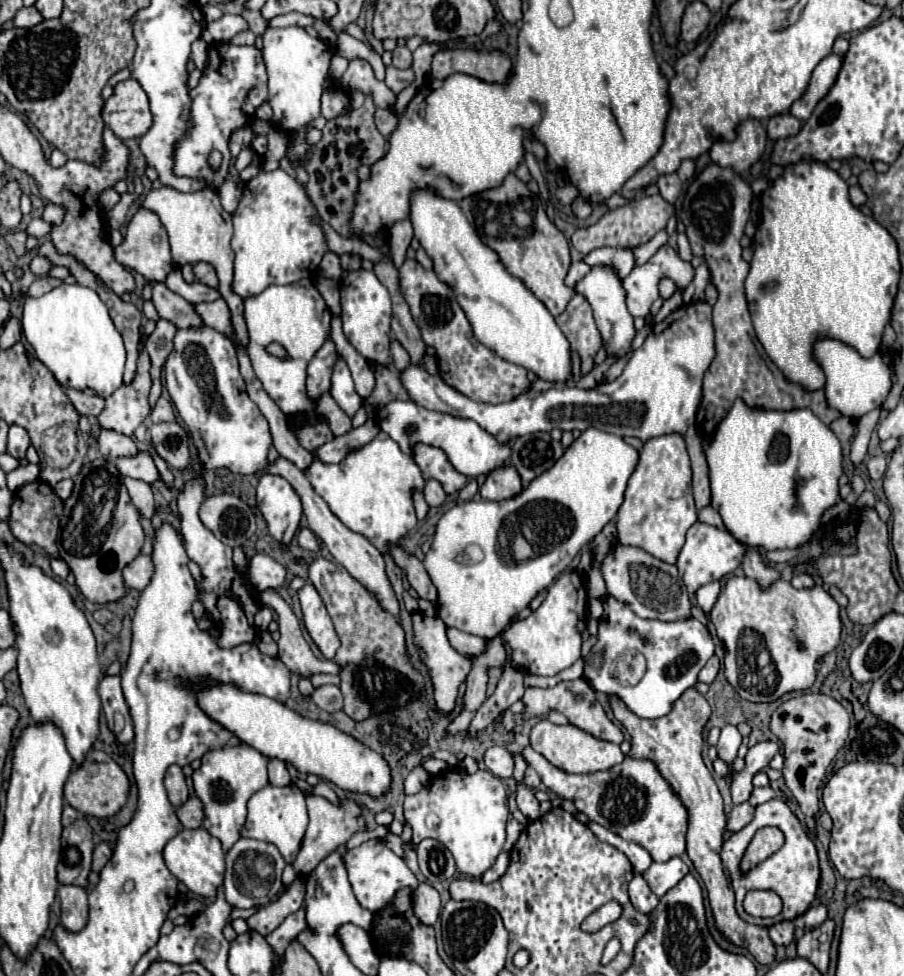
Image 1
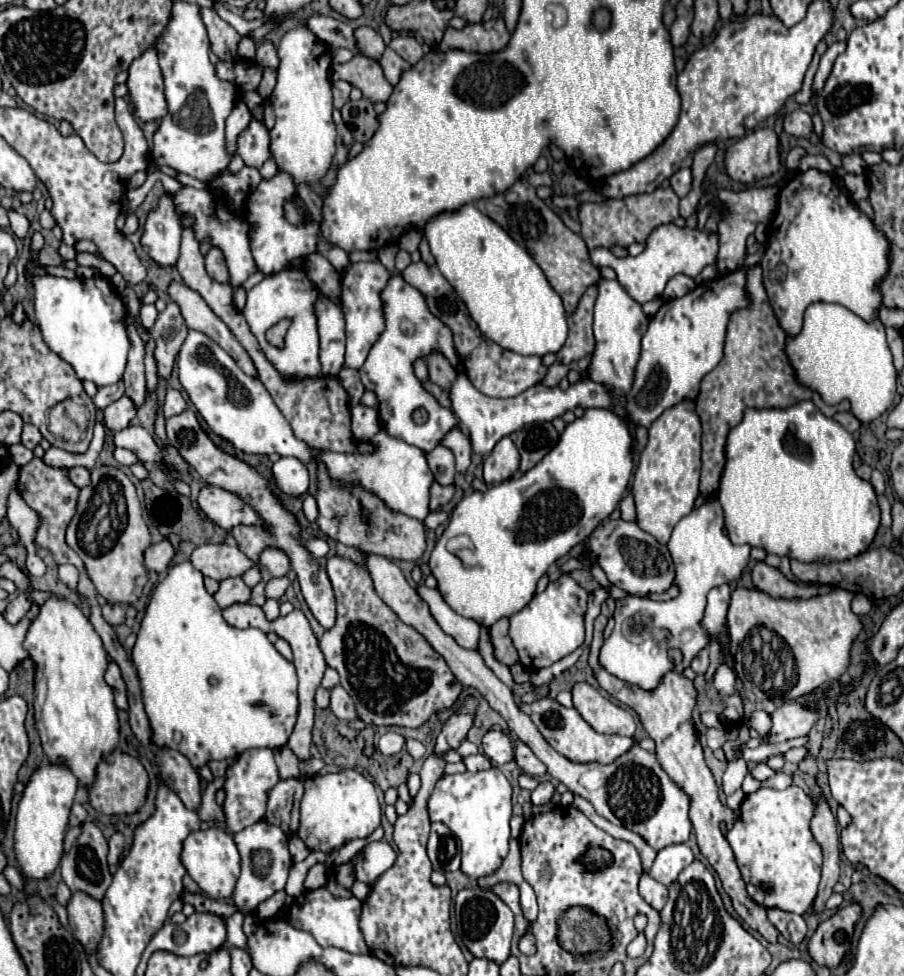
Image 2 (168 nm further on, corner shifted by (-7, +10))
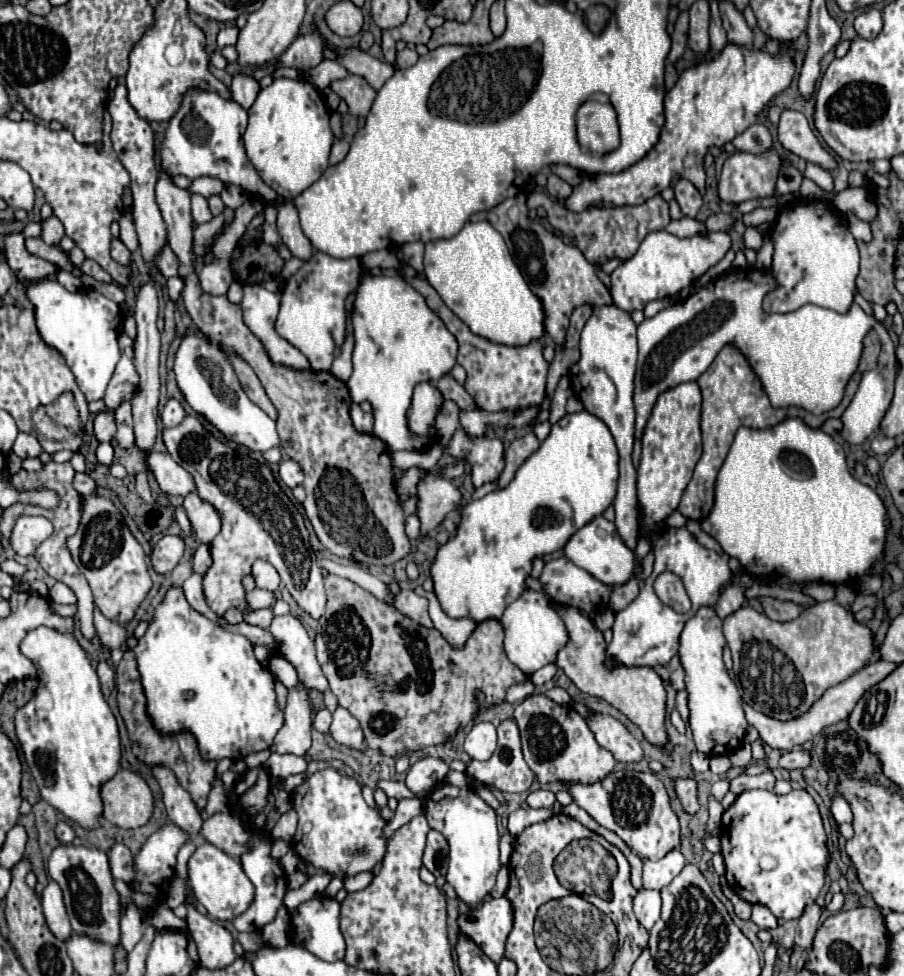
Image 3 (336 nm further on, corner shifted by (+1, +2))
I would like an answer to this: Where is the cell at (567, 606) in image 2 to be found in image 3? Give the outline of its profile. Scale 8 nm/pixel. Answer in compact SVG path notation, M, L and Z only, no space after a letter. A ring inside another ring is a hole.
M527 588L513 604L509 604L509 608L501 618L501 624L505 628L507 658L527 676L555 662L559 650L569 642L569 634L561 616L557 614L557 606L551 598L545 596L543 590Z

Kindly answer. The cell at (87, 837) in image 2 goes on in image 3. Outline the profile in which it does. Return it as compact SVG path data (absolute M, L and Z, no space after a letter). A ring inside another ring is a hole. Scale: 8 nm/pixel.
M61 844L57 846L47 862L49 876L61 886L67 914L75 932L85 932L95 940L117 944L119 940L119 918L121 918L121 898L113 888L113 876L109 872L107 852L87 846Z

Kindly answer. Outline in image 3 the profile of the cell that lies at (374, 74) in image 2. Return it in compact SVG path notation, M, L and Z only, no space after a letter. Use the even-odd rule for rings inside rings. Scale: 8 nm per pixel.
M349 74L343 80L335 80L329 86L339 98L343 98L349 106L349 112L353 116L367 116L371 110L371 104L377 96L377 92L369 86L369 82L363 76Z

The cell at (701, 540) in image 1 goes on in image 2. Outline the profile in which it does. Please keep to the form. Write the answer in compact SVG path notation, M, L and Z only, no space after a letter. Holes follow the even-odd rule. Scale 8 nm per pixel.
M709 500L687 514L673 528L667 548L673 556L673 584L679 586L679 596L669 602L637 596L617 600L615 628L605 640L599 654L599 662L607 672L645 690L653 690L661 682L661 676L669 670L683 672L691 664L695 654L709 644L709 636L699 626L705 612L705 596L713 586L739 580L751 552L751 546L735 546L723 534L723 510L719 506L719 500ZM673 650L679 650L681 658L671 656Z

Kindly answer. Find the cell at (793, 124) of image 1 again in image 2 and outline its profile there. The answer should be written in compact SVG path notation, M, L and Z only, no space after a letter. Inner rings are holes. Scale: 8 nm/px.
M793 110L785 118L785 132L795 138L809 138L813 132L811 116L805 110Z

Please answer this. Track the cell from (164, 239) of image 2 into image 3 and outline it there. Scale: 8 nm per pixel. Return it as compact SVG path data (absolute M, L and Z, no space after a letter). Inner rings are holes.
M165 244L163 250L157 254L157 258L155 258L155 266L157 266L157 270L159 270L165 278L177 276L177 268L179 268L179 264L177 264L177 256L173 256L173 250L171 250L167 244Z

